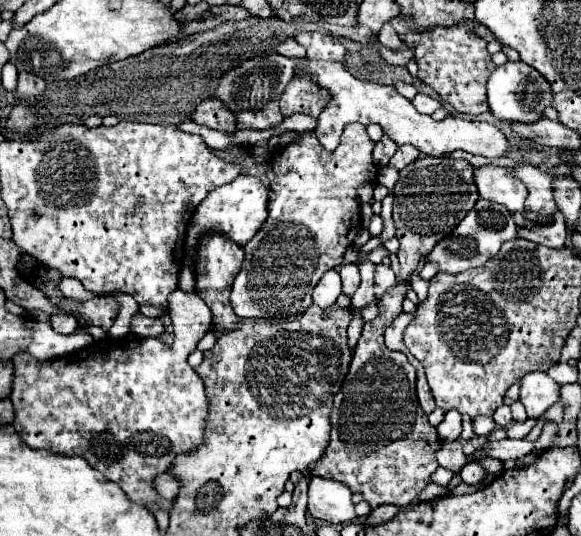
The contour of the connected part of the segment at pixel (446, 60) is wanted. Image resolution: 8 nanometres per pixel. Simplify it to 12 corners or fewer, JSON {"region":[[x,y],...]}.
{"region":[[473,22],[391,26],[419,78],[461,114],[487,112],[497,68]]}

